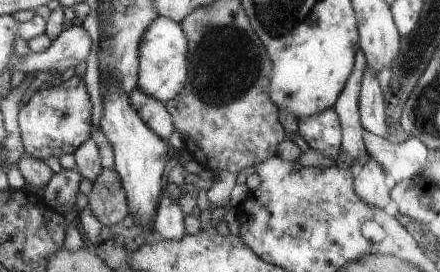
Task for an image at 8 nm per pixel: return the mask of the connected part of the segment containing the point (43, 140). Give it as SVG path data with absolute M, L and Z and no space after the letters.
M73 76L58 86L38 90L18 111L18 124L25 154L42 161L74 154L93 135L92 103L83 77Z

